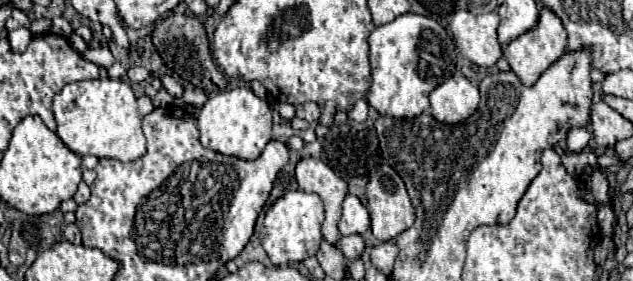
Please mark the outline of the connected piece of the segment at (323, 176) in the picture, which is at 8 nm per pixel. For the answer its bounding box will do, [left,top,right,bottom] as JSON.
[296,157,348,245]

